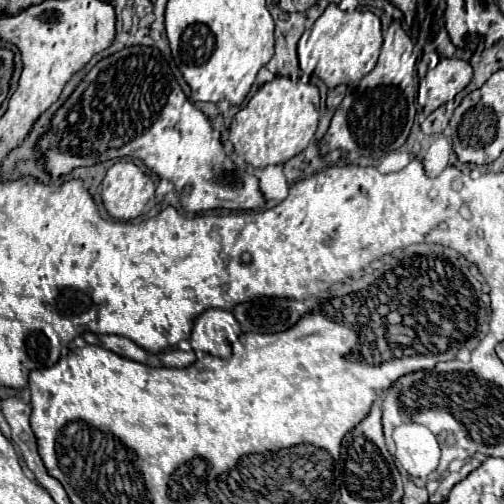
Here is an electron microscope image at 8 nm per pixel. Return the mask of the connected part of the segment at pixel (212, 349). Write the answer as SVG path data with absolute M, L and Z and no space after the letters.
M207 309L195 319L191 333L193 351L205 351L221 359L231 357L231 341L237 341L241 327L231 311Z

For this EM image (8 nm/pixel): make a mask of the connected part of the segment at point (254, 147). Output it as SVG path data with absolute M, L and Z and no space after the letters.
M303 74L297 81L289 77L275 77L259 87L249 103L233 117L229 127L229 141L235 153L255 169L267 165L283 165L301 153L317 131L319 123L319 89L311 85L310 77Z

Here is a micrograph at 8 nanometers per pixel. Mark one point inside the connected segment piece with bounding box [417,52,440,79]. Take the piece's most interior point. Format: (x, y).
(428, 61)

